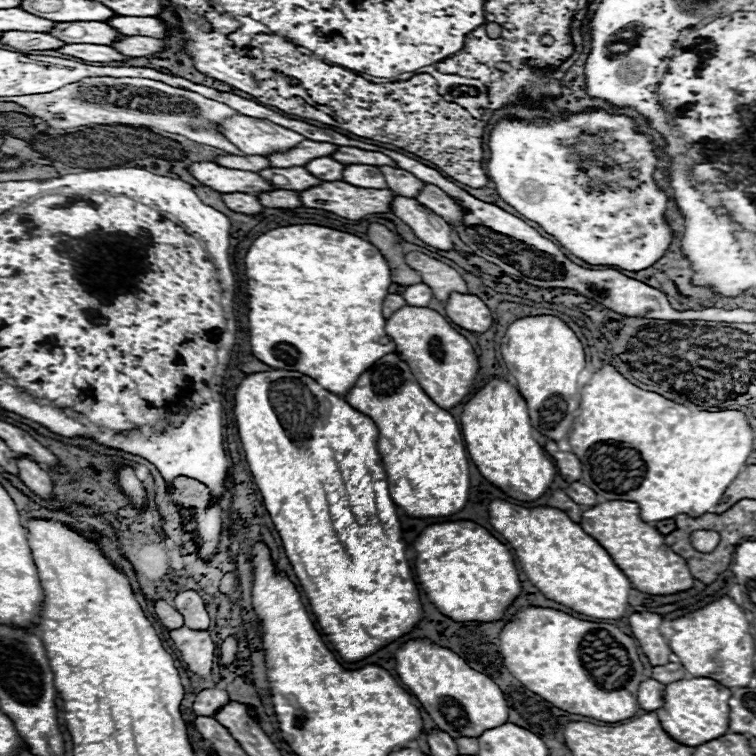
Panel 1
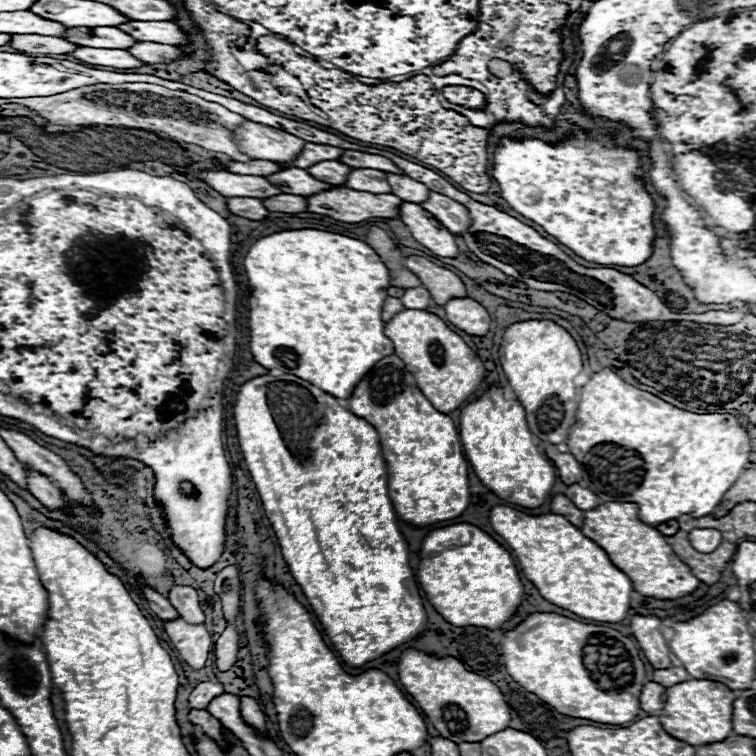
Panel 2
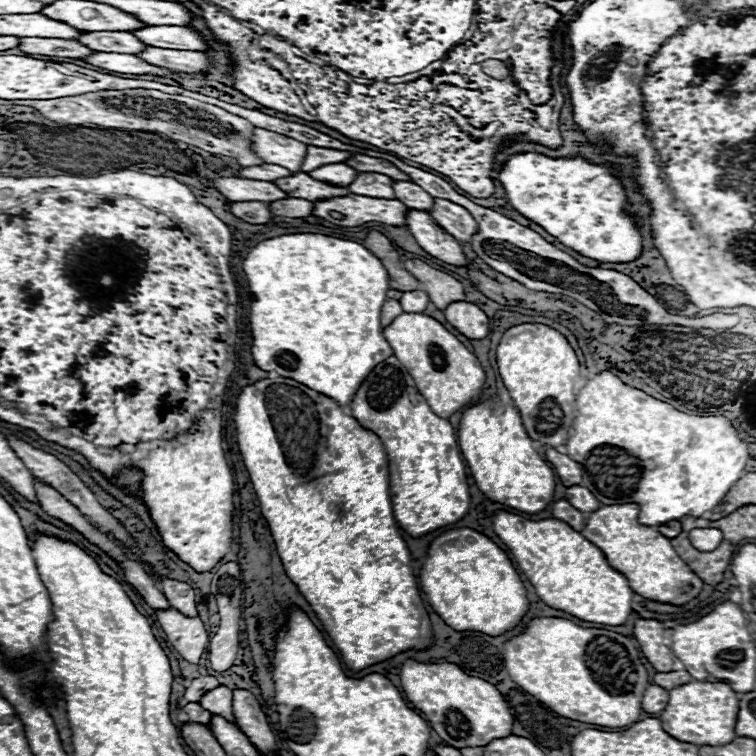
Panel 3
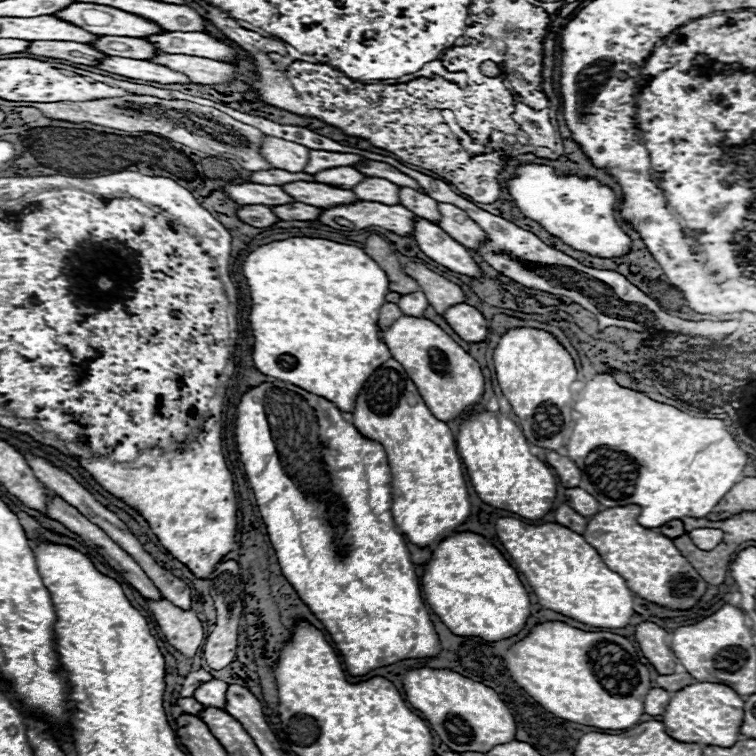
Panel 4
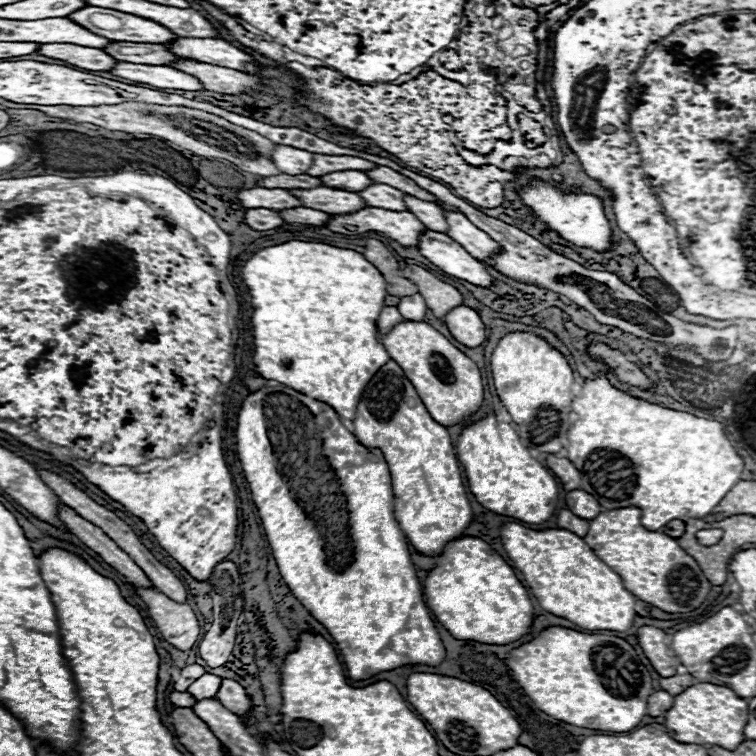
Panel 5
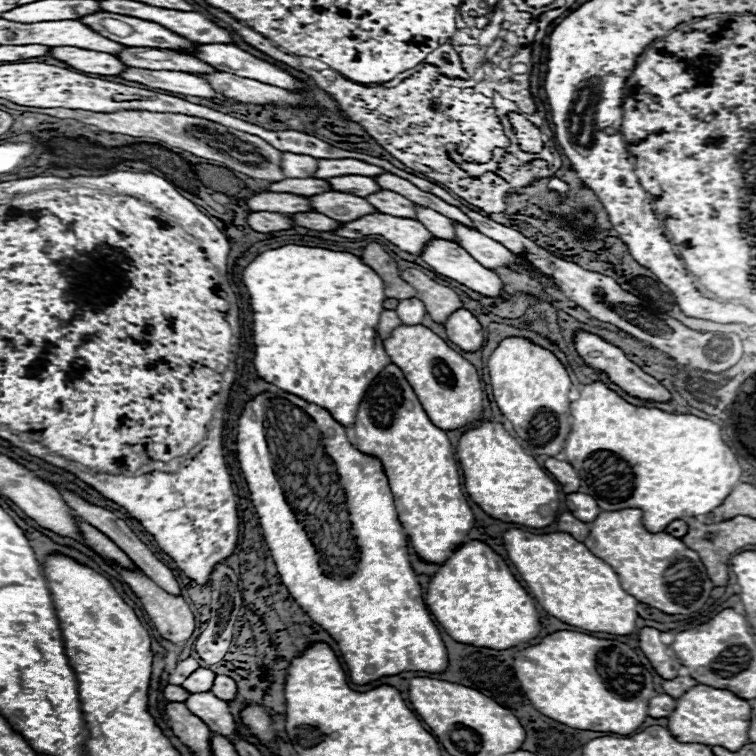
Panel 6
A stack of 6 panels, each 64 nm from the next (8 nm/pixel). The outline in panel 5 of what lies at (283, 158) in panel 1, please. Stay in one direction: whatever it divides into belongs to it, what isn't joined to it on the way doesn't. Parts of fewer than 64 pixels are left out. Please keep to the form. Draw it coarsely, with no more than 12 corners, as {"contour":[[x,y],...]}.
{"contour":[[314,154],[310,176],[338,170],[368,170],[372,162],[358,156]]}

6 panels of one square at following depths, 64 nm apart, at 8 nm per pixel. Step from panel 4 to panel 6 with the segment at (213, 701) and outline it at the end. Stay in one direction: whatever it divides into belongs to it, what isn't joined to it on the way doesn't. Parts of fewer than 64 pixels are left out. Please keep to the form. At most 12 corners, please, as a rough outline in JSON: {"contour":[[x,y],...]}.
{"contour":[[198,668],[186,678],[182,688],[188,692],[212,690],[216,674]]}

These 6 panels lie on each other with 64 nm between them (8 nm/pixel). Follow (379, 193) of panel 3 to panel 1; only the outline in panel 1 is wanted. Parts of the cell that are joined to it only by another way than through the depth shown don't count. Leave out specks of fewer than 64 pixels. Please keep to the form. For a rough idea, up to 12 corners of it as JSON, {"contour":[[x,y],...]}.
{"contour":[[348,164],[342,176],[360,188],[388,188],[380,170]]}

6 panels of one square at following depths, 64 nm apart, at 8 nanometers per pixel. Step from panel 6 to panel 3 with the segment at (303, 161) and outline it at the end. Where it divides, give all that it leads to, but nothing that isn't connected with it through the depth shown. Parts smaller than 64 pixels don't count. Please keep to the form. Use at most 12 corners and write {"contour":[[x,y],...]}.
{"contour":[[254,128],[252,148],[262,162],[300,170],[306,144]]}

